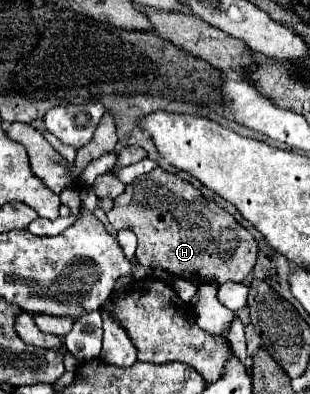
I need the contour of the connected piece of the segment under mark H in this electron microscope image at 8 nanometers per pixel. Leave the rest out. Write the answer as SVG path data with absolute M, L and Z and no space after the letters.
M155 168L141 178L127 184L125 192L113 200L113 208L107 212L107 220L113 230L133 230L137 236L137 252L135 258L145 268L161 268L175 278L185 280L199 280L201 270L201 284L207 282L243 282L255 266L257 260L257 244L249 230L233 220L229 212L219 208L213 202L207 202L199 190L193 188L187 180L165 172L163 168Z

